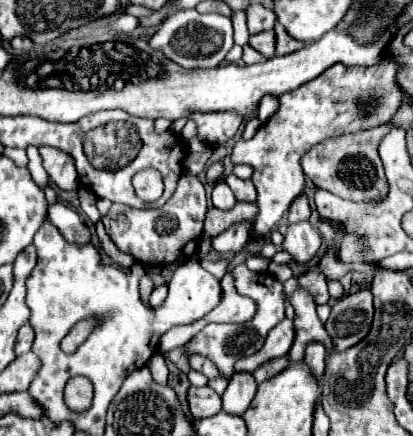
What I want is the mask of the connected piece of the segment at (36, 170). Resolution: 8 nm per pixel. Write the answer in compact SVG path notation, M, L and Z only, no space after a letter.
M29 146L26 151L30 160L28 163L28 170L34 182L43 190L47 185L49 185L49 179L42 166L42 158L39 153L39 148Z

